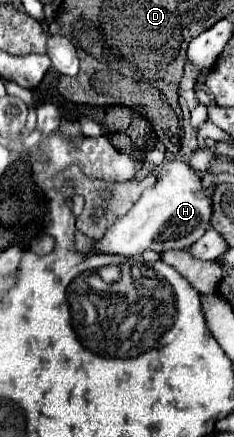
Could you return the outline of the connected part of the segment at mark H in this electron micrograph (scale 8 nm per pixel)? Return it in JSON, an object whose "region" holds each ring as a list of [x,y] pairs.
{"region":[[[167,161],[161,165],[161,175],[157,175],[155,185],[147,187],[131,211],[109,227],[105,237],[95,245],[95,251],[135,257],[145,249],[153,249],[157,253],[187,249],[211,227],[211,215],[211,191],[203,189],[201,173],[183,161]]]}

